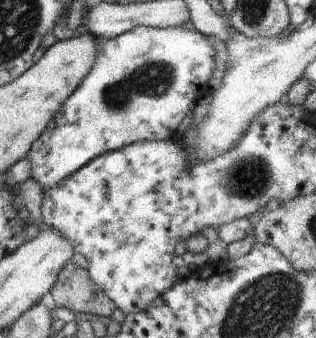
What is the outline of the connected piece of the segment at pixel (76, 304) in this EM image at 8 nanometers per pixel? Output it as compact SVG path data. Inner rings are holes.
M70 260L59 273L51 295L59 307L65 307L63 321L71 321L73 313L87 313L108 317L115 309L114 304L89 278L87 269L81 269Z

